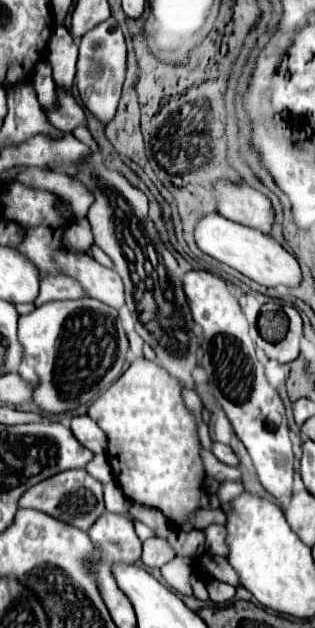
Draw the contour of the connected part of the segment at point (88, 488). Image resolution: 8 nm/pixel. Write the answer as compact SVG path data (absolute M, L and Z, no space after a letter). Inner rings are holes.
M83 468L65 470L61 474L55 474L47 480L43 480L43 482L39 482L37 486L29 488L21 496L21 506L19 508L35 508L35 510L47 512L53 518L59 518L61 522L69 522L69 524L77 526L79 530L87 532L93 526L93 522L105 512L103 484L97 482L95 478L91 478Z

